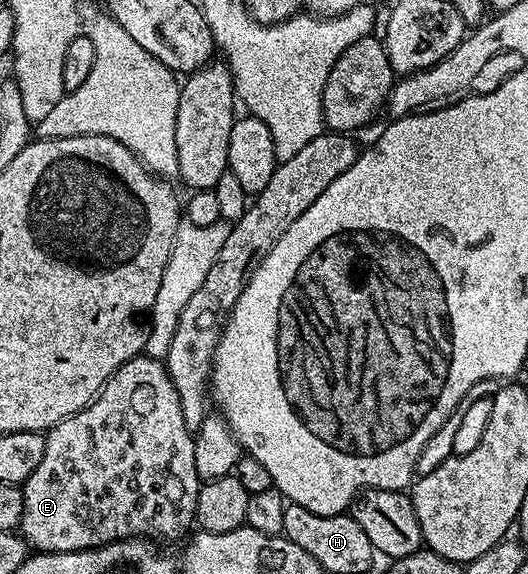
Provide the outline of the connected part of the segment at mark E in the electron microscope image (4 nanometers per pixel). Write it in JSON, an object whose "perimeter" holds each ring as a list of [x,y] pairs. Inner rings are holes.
{"perimeter":[[[139,355],[133,357],[128,363],[124,363],[107,379],[106,386],[89,405],[83,407],[76,415],[52,426],[45,434],[45,438],[44,459],[40,459],[36,471],[32,471],[32,475],[28,475],[28,479],[20,486],[24,499],[20,536],[31,550],[39,553],[71,553],[85,549],[98,549],[102,545],[113,541],[123,541],[129,537],[145,537],[163,543],[162,541],[174,541],[177,537],[185,538],[191,532],[196,521],[196,499],[200,488],[196,475],[194,433],[184,423],[180,395],[176,395],[176,387],[168,375],[165,364],[159,358]]]}

